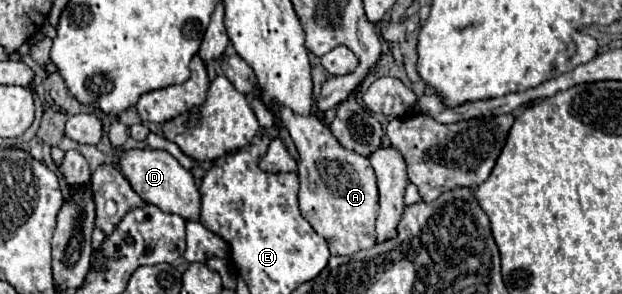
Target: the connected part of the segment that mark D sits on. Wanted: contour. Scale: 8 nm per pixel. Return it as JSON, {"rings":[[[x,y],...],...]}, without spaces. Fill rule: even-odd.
{"rings":[[[127,150],[119,162],[121,172],[133,186],[133,190],[147,202],[159,206],[163,212],[173,212],[185,220],[199,220],[201,214],[201,194],[195,184],[195,178],[185,170],[167,150]]]}

